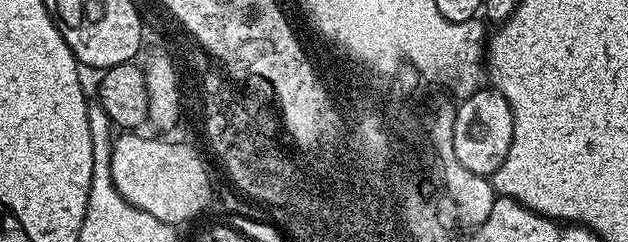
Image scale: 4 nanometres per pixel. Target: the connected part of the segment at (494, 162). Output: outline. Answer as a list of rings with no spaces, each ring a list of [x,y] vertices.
[[[482,87],[455,108],[453,145],[456,157],[470,171],[490,177],[502,165],[513,140],[513,113],[500,91]]]

